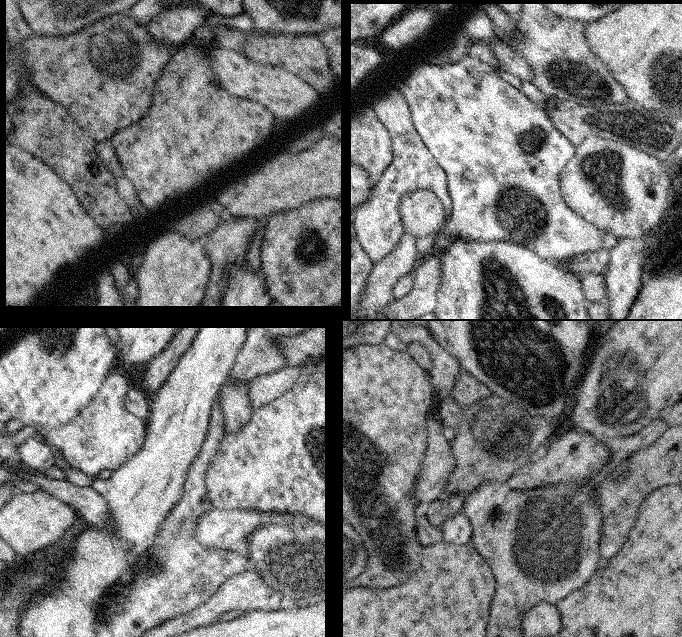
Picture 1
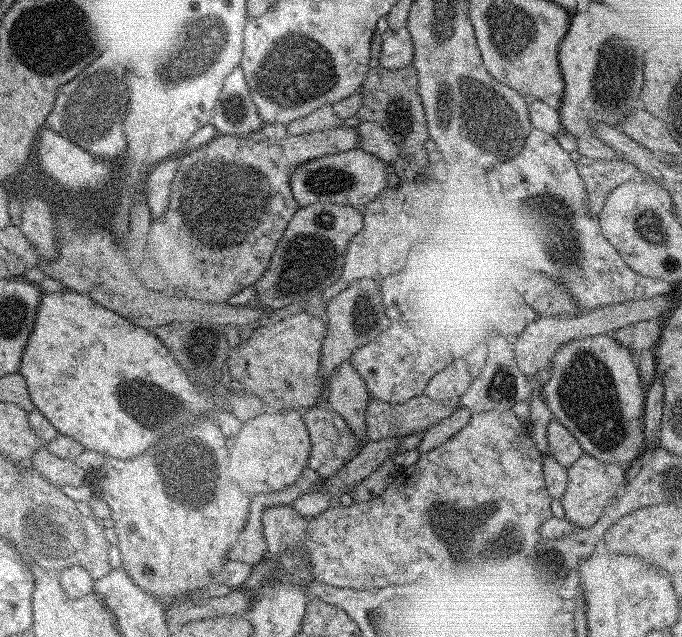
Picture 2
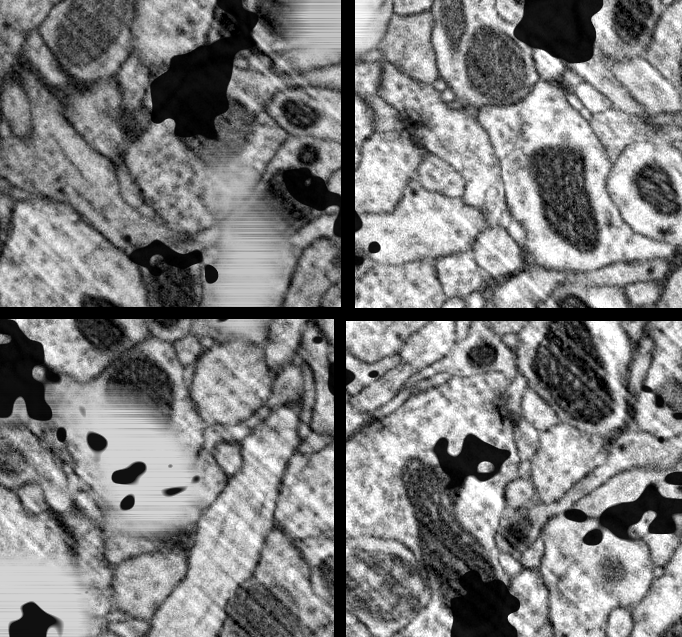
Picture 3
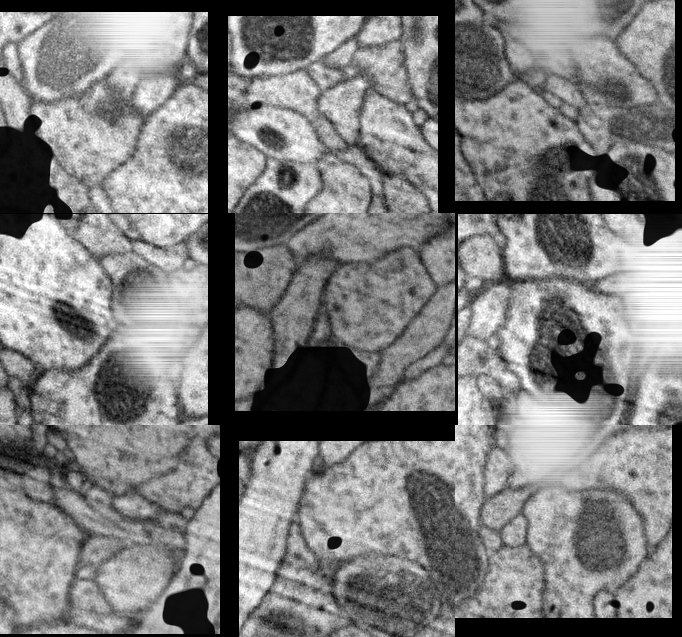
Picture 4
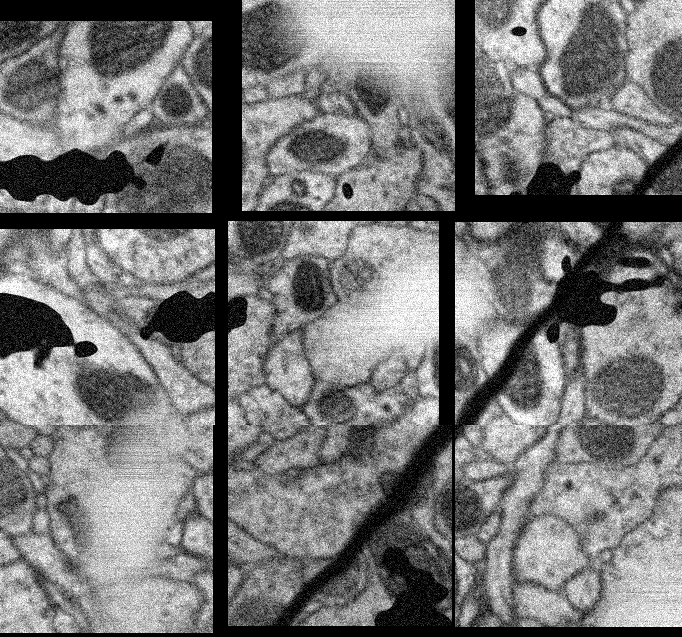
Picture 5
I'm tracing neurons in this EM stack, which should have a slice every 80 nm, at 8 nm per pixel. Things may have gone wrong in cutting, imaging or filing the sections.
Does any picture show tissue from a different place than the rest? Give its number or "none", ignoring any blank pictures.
none

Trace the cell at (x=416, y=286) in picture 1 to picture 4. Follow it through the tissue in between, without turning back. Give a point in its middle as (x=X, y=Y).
(x=488, y=312)

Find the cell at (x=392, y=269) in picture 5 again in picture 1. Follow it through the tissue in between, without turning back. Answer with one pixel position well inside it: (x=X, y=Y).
(x=274, y=181)

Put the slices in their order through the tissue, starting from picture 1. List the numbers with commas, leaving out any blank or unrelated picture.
1, 4, 3, 2, 5

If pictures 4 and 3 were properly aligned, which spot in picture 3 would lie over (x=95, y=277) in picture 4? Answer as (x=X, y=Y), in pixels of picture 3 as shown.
(x=115, y=264)

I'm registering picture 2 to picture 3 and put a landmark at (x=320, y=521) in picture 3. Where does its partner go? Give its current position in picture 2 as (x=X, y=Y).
(x=365, y=572)

